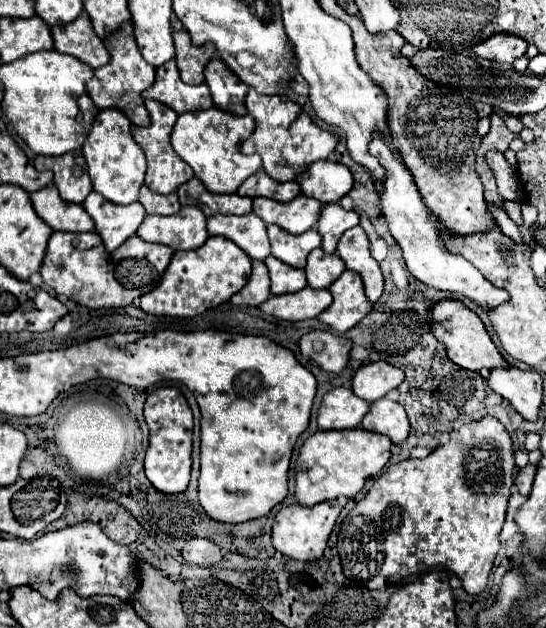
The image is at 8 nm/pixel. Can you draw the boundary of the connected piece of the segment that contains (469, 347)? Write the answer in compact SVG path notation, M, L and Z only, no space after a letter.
M447 299L443 303L437 303L437 307L433 307L433 335L437 335L437 339L445 345L449 359L463 369L491 371L495 367L509 367L509 363L503 359L503 355L491 341L483 321L459 301Z

